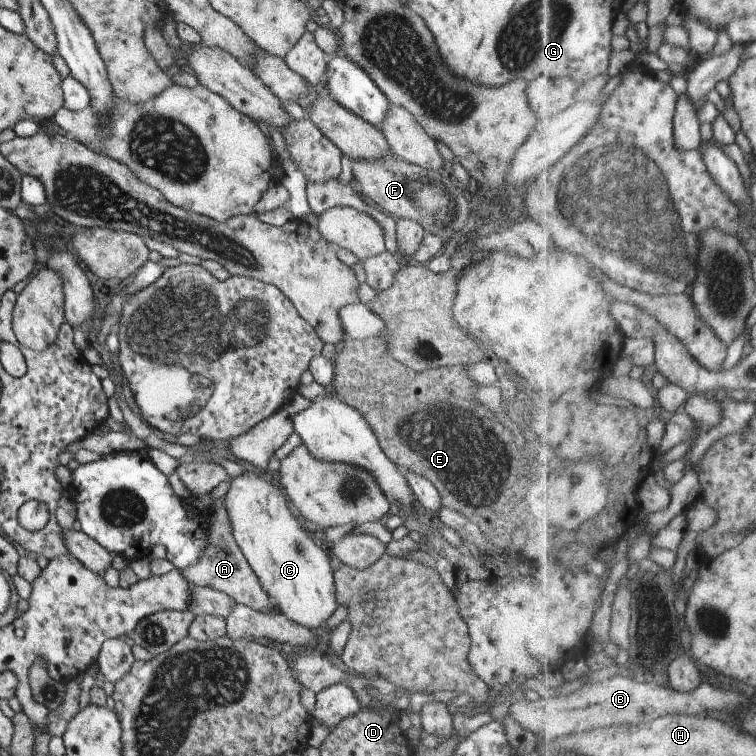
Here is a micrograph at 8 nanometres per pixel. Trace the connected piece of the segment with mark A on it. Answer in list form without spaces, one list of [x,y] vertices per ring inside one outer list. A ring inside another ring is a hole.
[[[222,497],[217,498],[208,508],[205,539],[201,557],[194,564],[183,568],[180,576],[189,585],[208,587],[221,592],[236,604],[261,613],[272,612],[272,602],[260,588],[257,578],[232,538],[228,517],[222,506]]]

